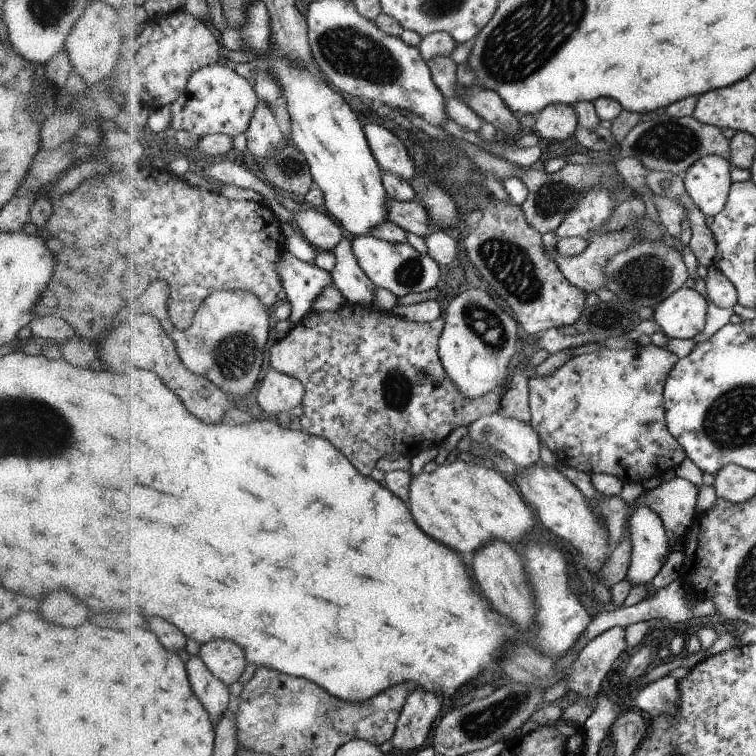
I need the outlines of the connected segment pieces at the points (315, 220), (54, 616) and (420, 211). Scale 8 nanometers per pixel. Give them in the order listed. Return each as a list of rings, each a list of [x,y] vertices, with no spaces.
[[[312,207],[297,217],[300,234],[316,251],[334,253],[344,240],[344,230],[326,210]]]
[[[68,592],[50,594],[40,604],[38,612],[42,614],[42,618],[46,618],[58,626],[66,626],[66,628],[74,628],[74,626],[84,624],[92,614],[84,602],[80,602],[76,596],[72,596]]]
[[[389,198],[389,202],[386,202],[386,210],[389,210],[388,220],[400,226],[402,230],[413,232],[422,238],[426,238],[434,231],[424,204],[420,204],[416,199],[406,201]]]

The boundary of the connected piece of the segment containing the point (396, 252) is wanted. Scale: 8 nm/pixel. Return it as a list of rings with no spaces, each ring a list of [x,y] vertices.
[[[364,235],[354,239],[354,254],[358,256],[374,286],[386,288],[397,297],[435,288],[441,275],[438,262],[428,254],[421,254],[408,242],[388,242]]]

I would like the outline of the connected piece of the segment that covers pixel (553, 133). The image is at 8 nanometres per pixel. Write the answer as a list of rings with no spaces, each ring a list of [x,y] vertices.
[[[553,104],[541,110],[533,126],[541,138],[562,142],[574,134],[578,123],[575,108]]]

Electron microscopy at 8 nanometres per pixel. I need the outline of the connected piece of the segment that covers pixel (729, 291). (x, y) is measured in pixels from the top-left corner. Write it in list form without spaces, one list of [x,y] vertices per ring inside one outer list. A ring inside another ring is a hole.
[[[715,265],[708,267],[707,278],[701,284],[701,289],[709,302],[723,309],[732,309],[738,303],[734,285]]]

